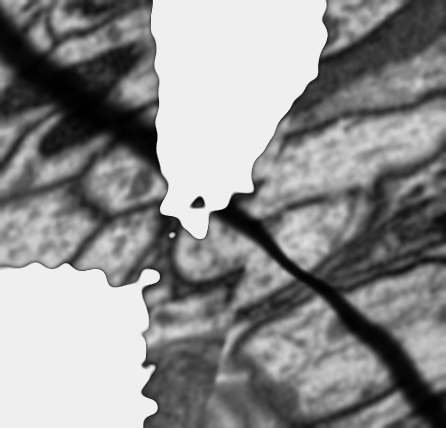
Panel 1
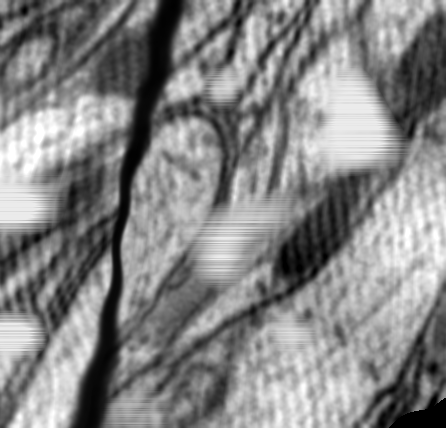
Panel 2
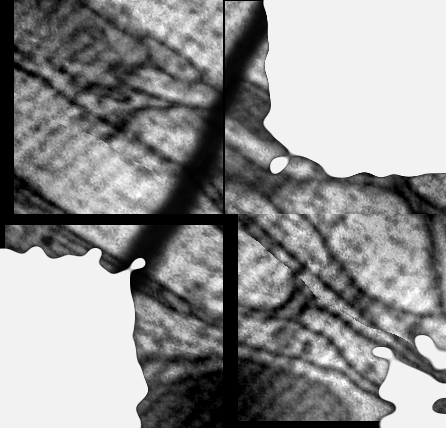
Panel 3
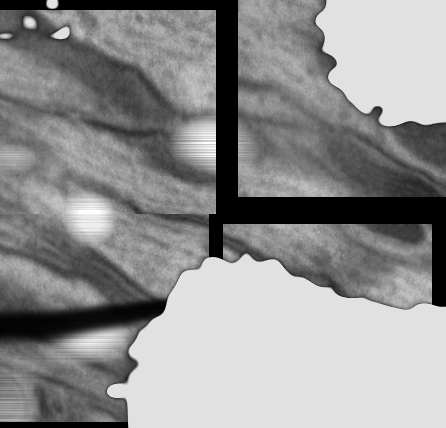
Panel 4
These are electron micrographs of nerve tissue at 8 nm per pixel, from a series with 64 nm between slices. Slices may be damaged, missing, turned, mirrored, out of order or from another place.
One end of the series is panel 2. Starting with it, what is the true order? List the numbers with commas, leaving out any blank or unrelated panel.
2, 3, 4, 1

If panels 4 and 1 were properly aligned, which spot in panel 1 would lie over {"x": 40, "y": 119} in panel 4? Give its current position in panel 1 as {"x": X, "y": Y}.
{"x": 379, "y": 126}

